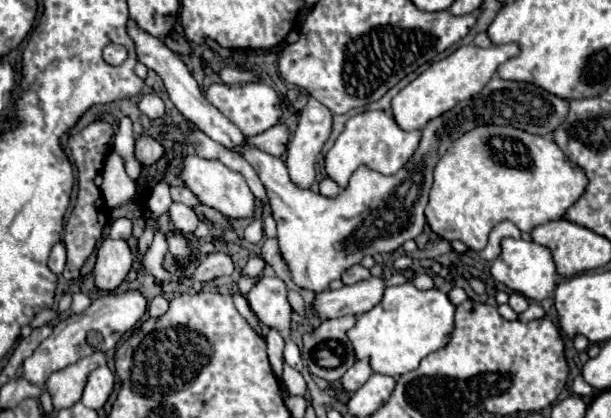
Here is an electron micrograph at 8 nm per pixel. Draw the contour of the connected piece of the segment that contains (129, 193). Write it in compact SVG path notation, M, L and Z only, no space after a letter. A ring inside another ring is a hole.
M114 149L106 157L104 181L100 185L100 191L104 195L104 201L106 201L108 209L120 207L122 203L128 203L136 197L136 183L126 175L124 163Z

